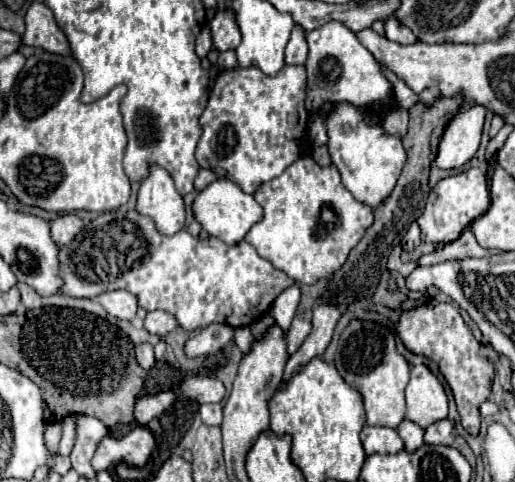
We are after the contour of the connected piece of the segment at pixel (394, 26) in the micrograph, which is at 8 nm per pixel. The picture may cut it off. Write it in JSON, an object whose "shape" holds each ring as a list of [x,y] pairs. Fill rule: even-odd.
{"shape":[[[386,19],[384,21],[384,31],[386,31],[386,37],[390,39],[390,41],[396,41],[396,43],[414,43],[416,41],[416,35],[404,25],[404,23],[400,23],[398,19]]]}

